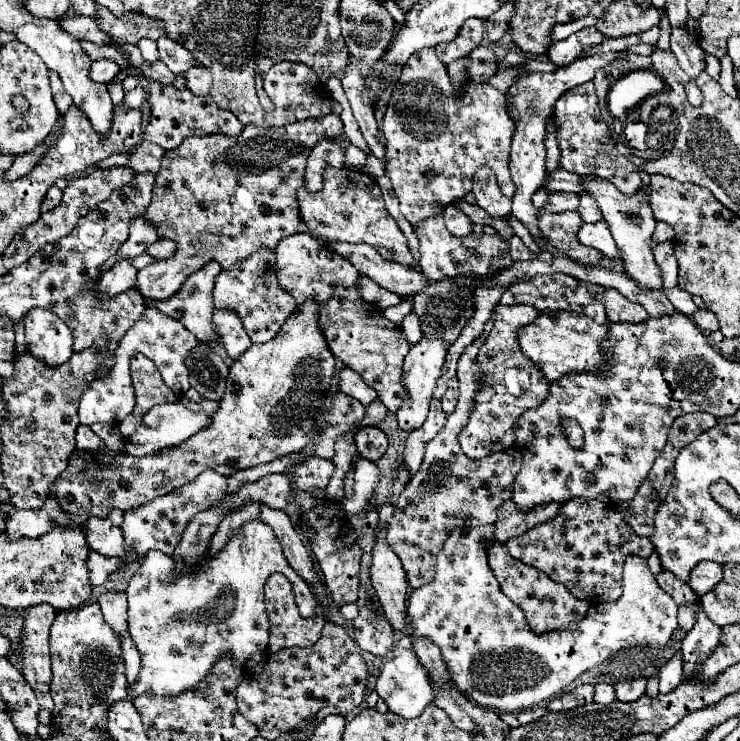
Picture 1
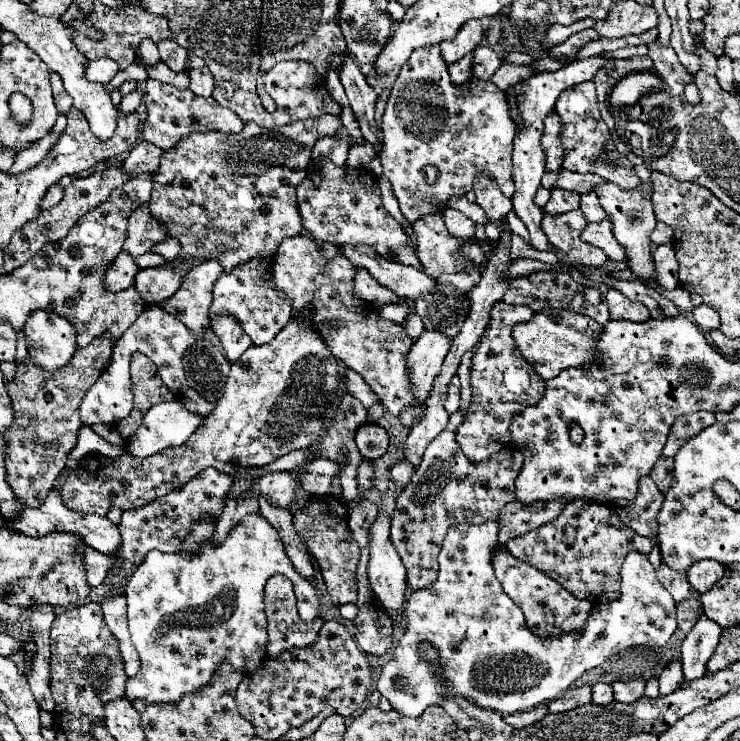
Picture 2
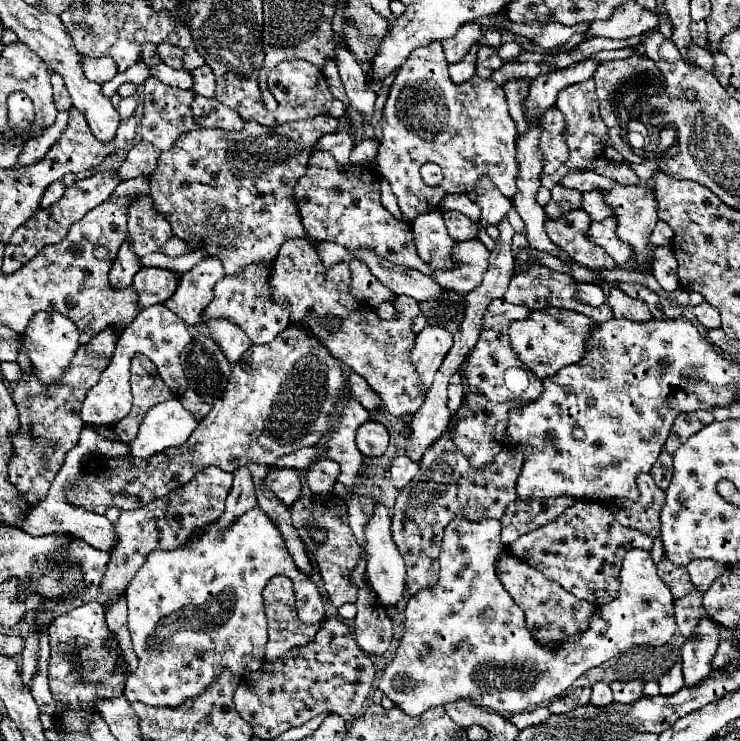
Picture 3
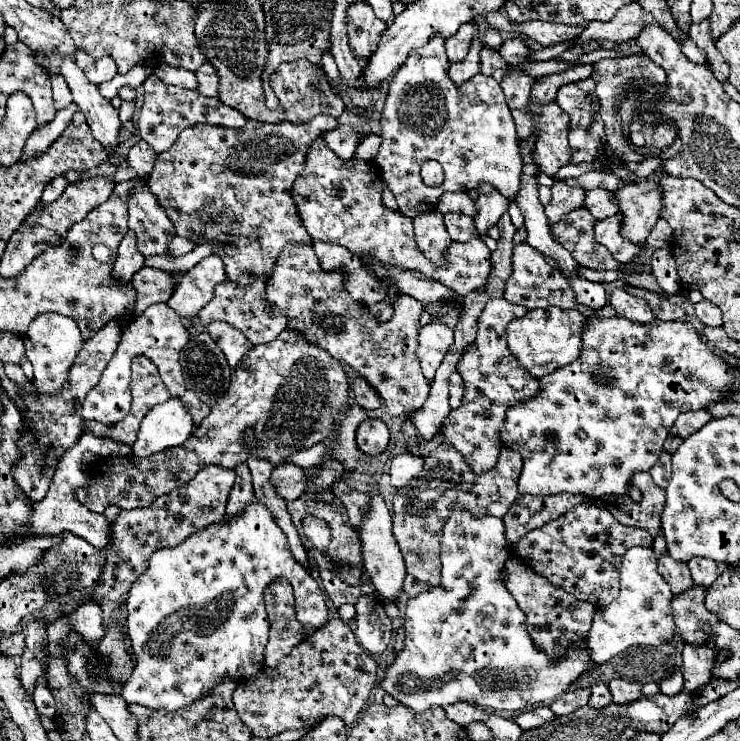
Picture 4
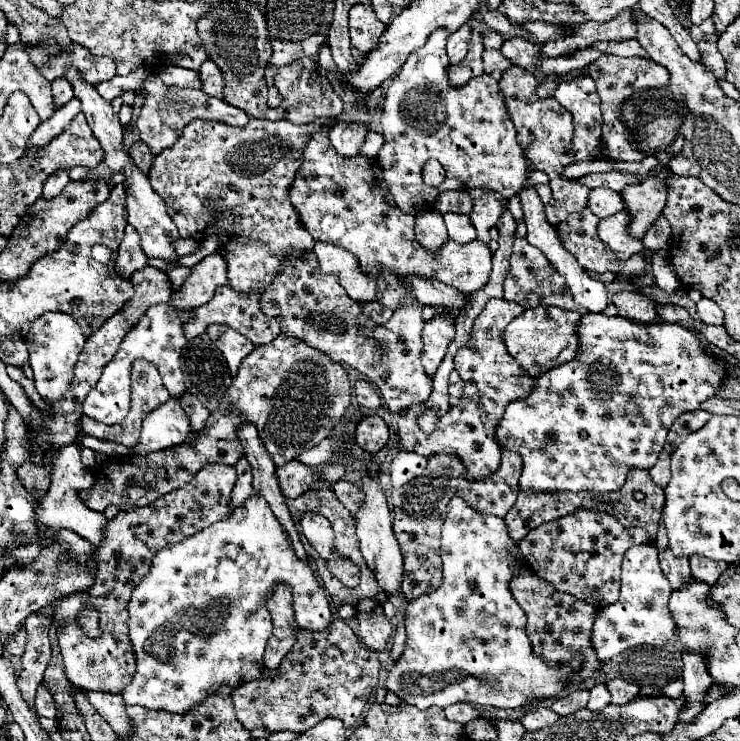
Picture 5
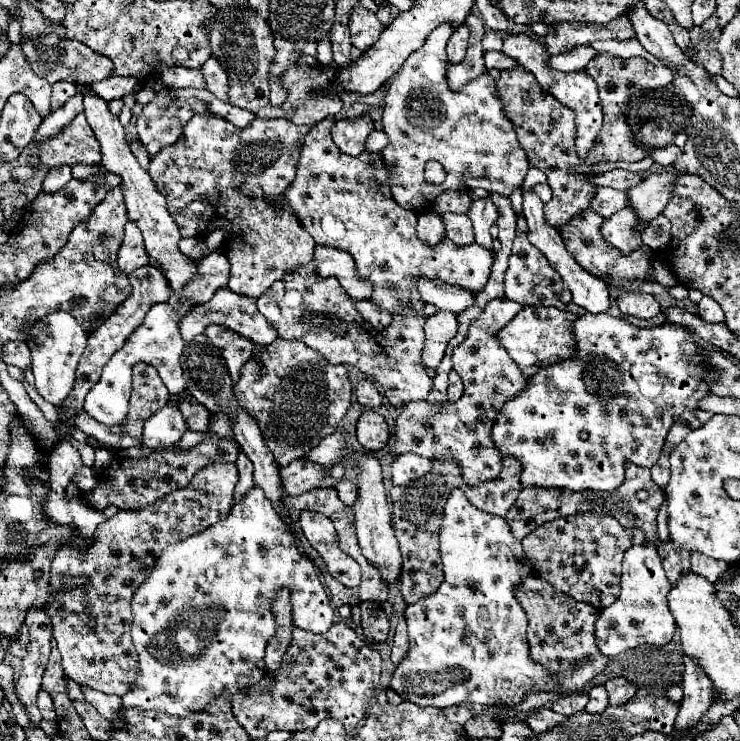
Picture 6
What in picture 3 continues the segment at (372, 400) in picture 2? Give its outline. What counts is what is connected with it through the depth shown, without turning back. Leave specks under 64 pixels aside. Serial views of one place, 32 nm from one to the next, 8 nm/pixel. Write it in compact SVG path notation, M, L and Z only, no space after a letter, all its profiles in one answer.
M358 374L348 376L348 390L366 410L374 410L382 404L378 394L374 394L374 390L368 386L368 382L364 382Z

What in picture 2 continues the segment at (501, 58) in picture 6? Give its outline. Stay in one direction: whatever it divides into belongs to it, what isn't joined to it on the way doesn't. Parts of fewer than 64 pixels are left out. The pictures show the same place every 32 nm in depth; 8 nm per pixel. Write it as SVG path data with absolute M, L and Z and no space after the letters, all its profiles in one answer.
M478 46L474 50L474 76L480 80L490 80L490 76L500 68L502 60L490 46Z

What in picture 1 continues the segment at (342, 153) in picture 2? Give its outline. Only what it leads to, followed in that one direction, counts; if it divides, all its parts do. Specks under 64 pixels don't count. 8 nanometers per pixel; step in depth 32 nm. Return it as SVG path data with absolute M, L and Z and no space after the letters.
M324 138L314 146L306 164L306 188L310 192L318 192L322 188L322 174L326 164L334 168L344 166L344 152L346 152L344 146L340 146L336 140L330 138Z

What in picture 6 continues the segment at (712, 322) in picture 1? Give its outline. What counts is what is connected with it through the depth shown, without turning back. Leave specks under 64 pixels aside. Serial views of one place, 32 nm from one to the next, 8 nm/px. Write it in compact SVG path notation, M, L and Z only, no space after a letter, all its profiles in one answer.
M704 296L696 308L698 308L698 316L704 318L706 322L724 322L724 312L714 298Z

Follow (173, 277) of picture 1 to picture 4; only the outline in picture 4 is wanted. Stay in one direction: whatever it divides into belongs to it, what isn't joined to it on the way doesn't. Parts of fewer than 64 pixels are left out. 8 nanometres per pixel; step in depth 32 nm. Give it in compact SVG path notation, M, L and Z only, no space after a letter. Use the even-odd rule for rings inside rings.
M316 116L308 124L268 124L248 120L246 126L238 130L212 124L194 124L178 136L170 150L158 154L154 170L148 176L150 190L154 190L162 206L166 206L166 214L170 214L178 236L184 236L194 244L214 242L214 252L222 256L230 282L242 288L250 286L256 280L270 282L278 256L288 244L312 246L312 238L304 230L299 214L294 210L290 186L302 172L310 142L318 134L328 132L336 126L336 118L330 116ZM147 266L132 276L132 286L136 290L136 300L132 308L134 316L130 320L140 316L152 304L168 302L168 298L174 292L174 280L168 272Z

